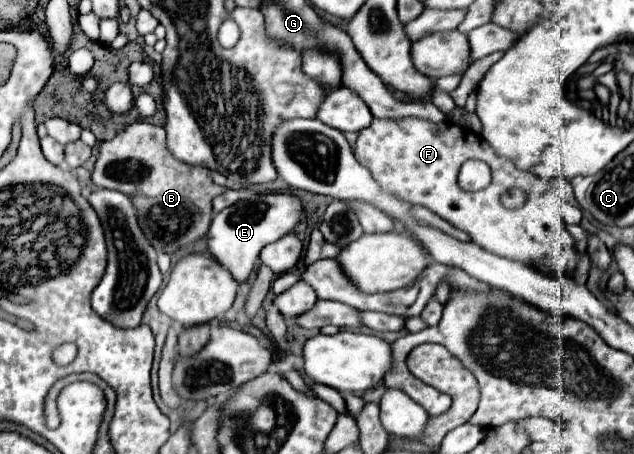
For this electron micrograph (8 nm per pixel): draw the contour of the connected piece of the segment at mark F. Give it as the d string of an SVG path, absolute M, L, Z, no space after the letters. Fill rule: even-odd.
M412 116L400 120L374 118L368 128L360 130L354 154L382 188L402 196L402 200L410 204L430 208L452 226L468 232L478 246L524 264L532 262L534 268L552 270L558 276L574 274L574 238L568 234L562 216L554 212L554 206L560 206L562 200L558 202L558 196L546 180L518 170L508 158L498 156L482 136L472 136L468 128L460 128L452 122L434 124ZM470 158L484 160L492 168L492 182L482 192L464 192L456 182L460 166ZM510 188L522 188L526 192L524 206L508 210L500 204L500 194Z

